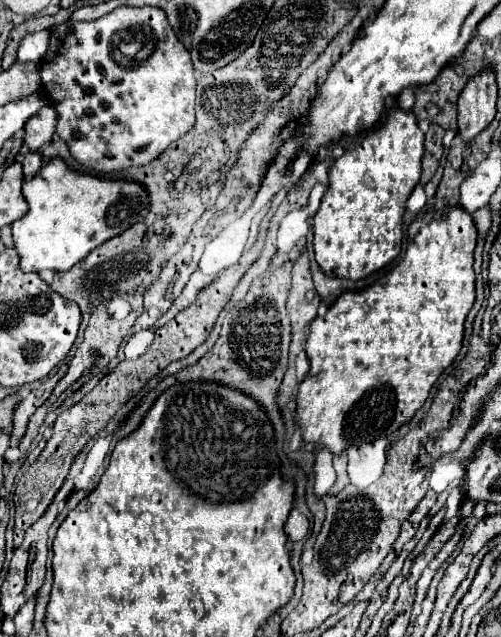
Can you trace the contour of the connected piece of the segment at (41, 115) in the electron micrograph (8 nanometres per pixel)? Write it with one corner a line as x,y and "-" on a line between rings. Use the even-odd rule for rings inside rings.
52,105
42,107
34,117
30,117
24,125
24,145
30,151
40,151
48,145
56,133
56,111

